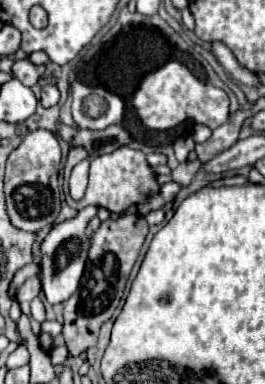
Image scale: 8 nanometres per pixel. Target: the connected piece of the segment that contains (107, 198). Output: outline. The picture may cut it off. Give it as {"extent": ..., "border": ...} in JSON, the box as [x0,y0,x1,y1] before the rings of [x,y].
{"extent":[63,145,160,213],"border":[[[76,145],[76,147],[70,147],[70,153],[68,153],[68,159],[64,165],[63,175],[63,193],[65,200],[72,209],[82,209],[86,205],[96,205],[96,207],[104,207],[108,209],[110,213],[124,213],[130,205],[140,205],[144,203],[148,197],[156,195],[160,191],[160,183],[158,183],[158,175],[154,173],[154,169],[148,165],[146,161],[146,155],[140,151],[140,149],[132,149],[132,147],[118,147],[116,151],[112,153],[106,153],[106,155],[98,155],[90,161],[90,181],[88,181],[88,189],[86,189],[86,195],[80,199],[80,201],[74,201],[70,199],[68,195],[68,179],[70,179],[70,171],[76,163],[88,159],[88,153],[84,147]]]}

